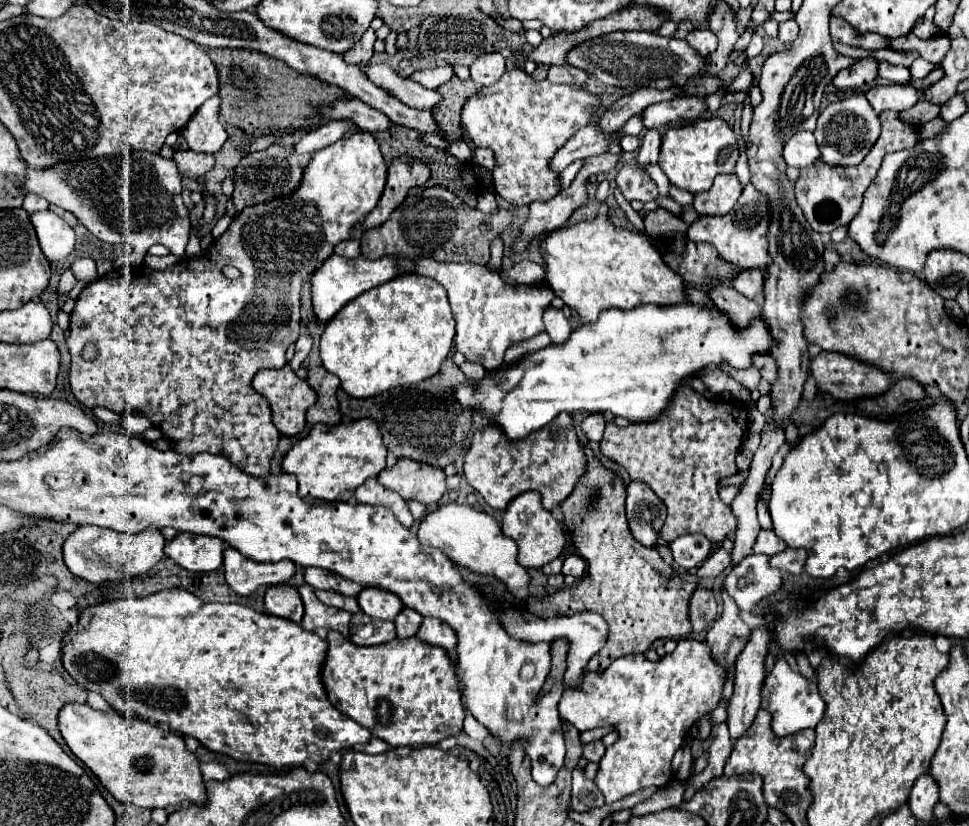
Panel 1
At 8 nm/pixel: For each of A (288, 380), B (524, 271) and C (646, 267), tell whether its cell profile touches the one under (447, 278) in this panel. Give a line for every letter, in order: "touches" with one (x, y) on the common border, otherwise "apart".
A: apart
B: touches (517, 283)
C: touches (550, 288)

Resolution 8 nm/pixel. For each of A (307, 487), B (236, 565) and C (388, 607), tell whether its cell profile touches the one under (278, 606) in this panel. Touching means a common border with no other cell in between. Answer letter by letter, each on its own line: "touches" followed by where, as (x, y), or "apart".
A: apart
B: touches (277, 584)
C: apart

